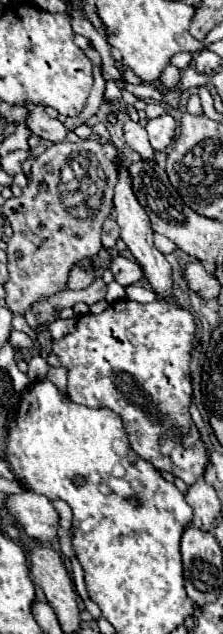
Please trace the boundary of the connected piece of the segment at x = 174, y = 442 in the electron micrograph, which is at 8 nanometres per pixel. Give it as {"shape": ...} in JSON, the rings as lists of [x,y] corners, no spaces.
{"shape":[[[119,299],[111,303],[99,315],[83,315],[77,321],[75,333],[65,335],[51,343],[51,355],[55,355],[67,369],[67,395],[77,405],[85,407],[109,407],[115,411],[129,437],[131,449],[157,471],[169,471],[175,477],[191,485],[205,473],[207,455],[197,431],[189,431],[193,421],[189,415],[191,405],[191,349],[195,339],[195,319],[191,311],[179,307],[173,301],[137,303],[131,299]]]}

